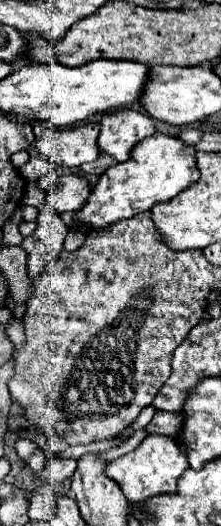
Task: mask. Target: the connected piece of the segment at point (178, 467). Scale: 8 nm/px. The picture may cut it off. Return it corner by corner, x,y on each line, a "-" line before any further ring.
148,435
134,451
108,463
108,477
112,477
132,503
144,503
152,495
176,493
178,477
188,469
188,457
176,437

